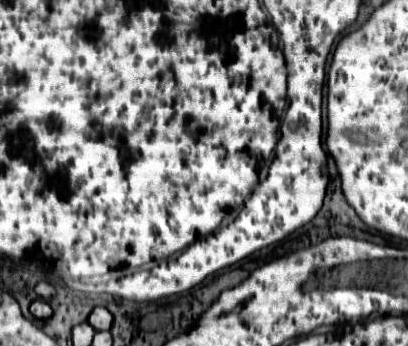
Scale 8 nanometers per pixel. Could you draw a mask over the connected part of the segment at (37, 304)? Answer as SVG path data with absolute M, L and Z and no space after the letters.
M37 299L37 301L31 303L31 315L35 319L43 319L45 321L45 319L49 319L53 315L53 309L45 299Z

